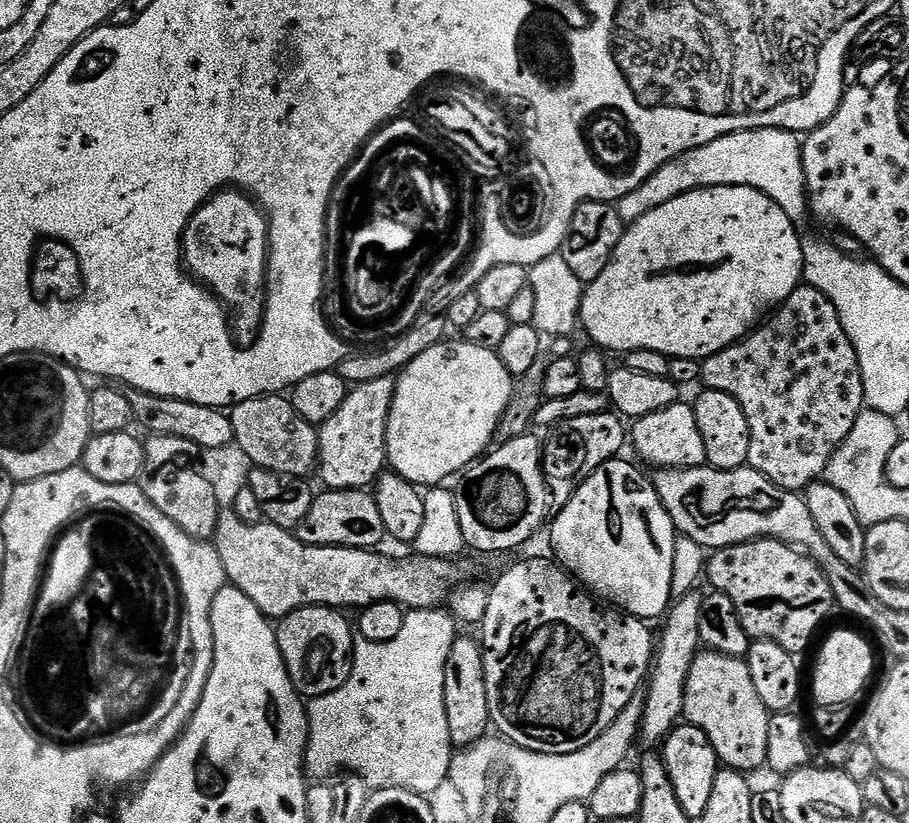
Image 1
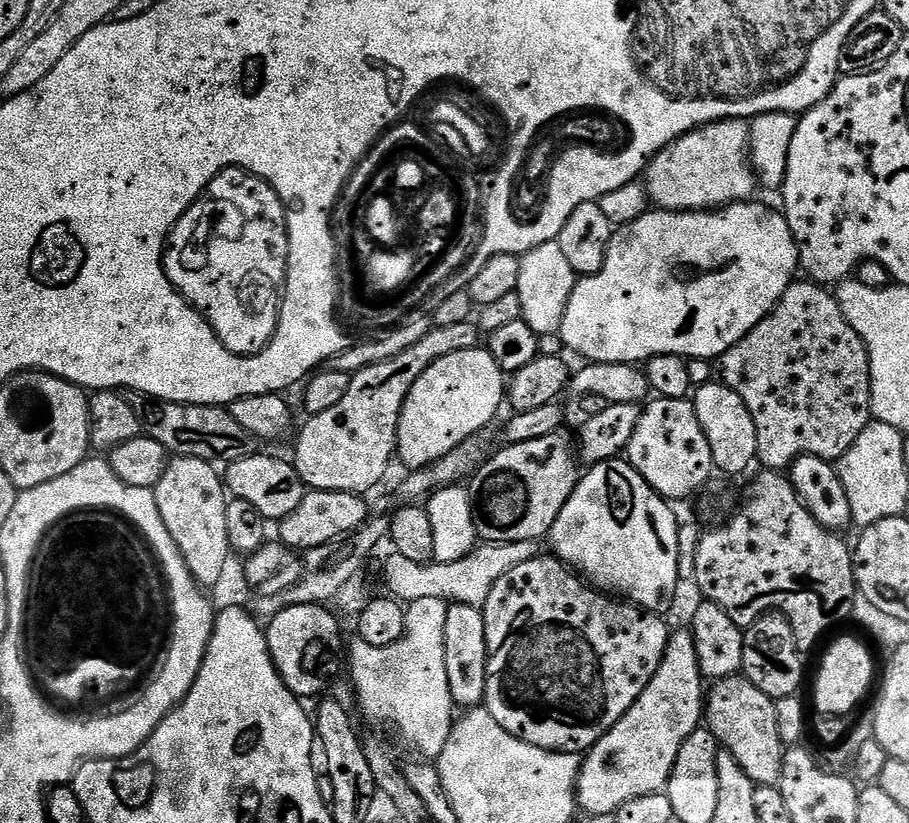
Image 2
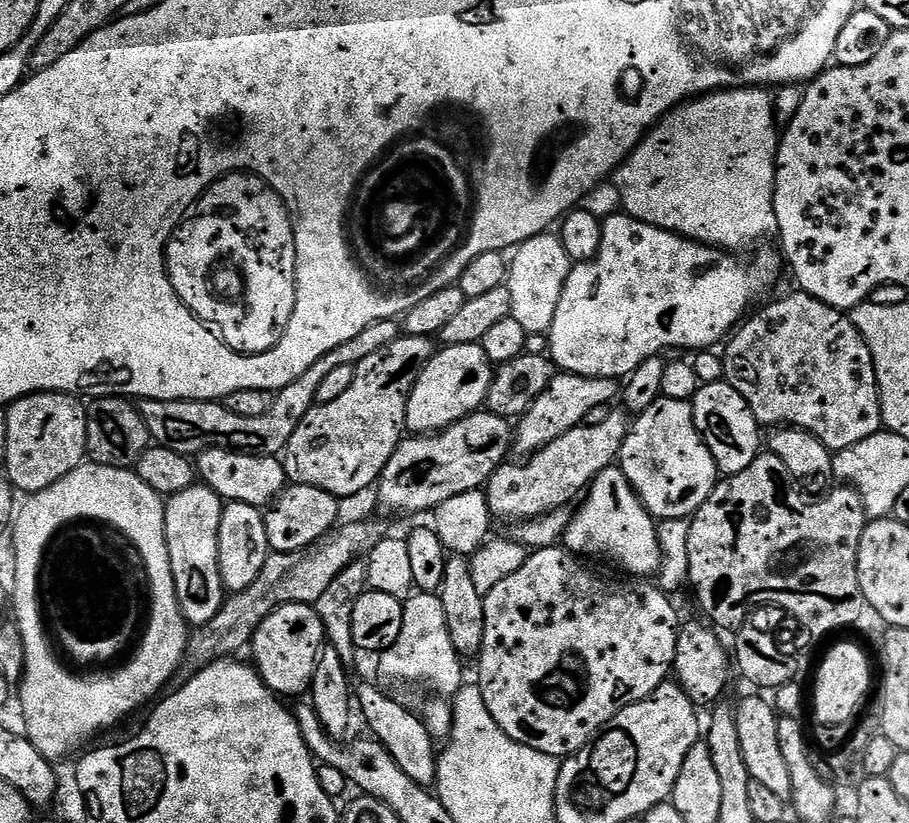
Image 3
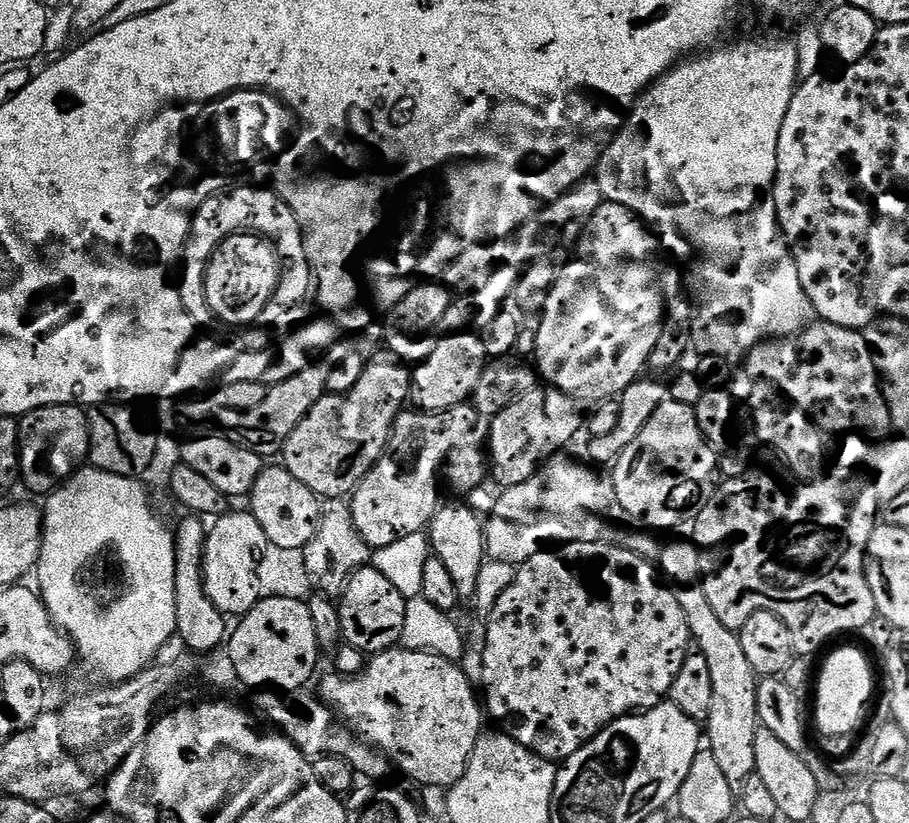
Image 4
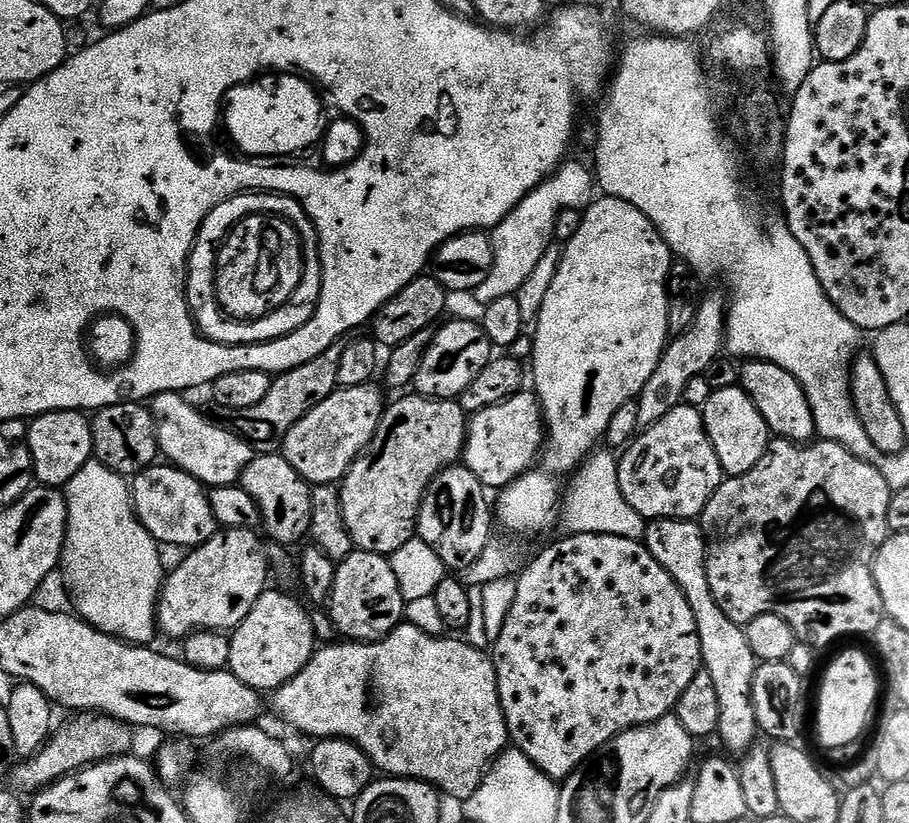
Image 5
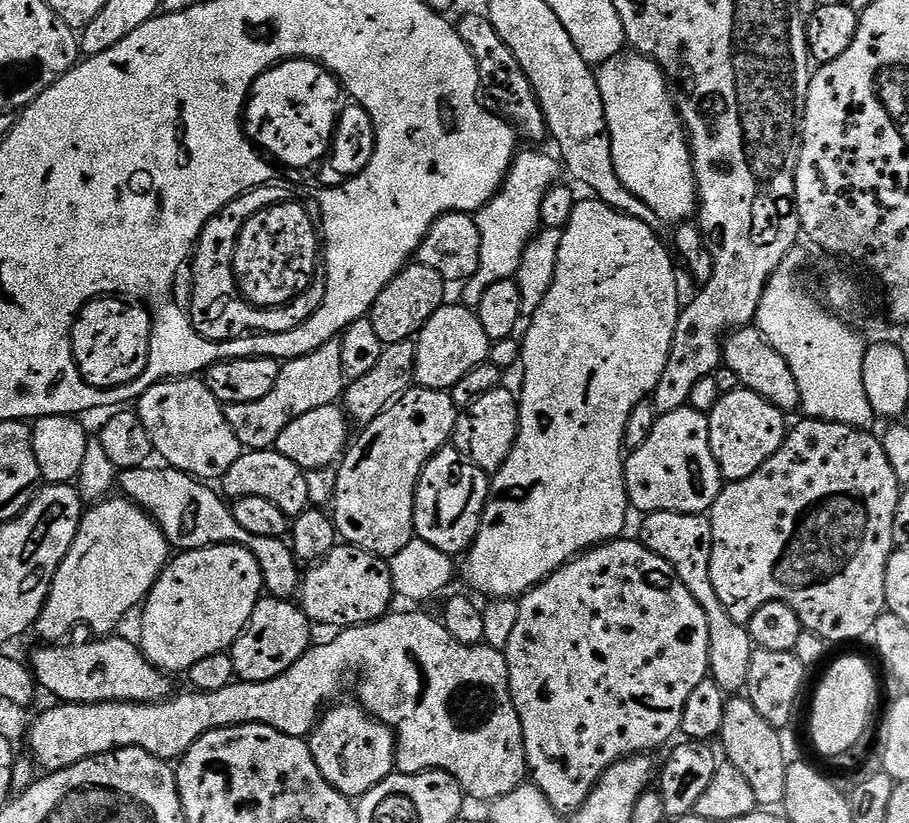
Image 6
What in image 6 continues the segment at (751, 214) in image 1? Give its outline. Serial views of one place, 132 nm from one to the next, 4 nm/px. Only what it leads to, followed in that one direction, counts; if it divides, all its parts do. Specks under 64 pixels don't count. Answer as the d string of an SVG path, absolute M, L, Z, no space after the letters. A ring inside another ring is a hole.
M581 199L574 206L574 214L570 214L570 222L562 230L562 246L558 246L558 270L554 270L554 282L550 282L550 290L546 290L542 306L538 306L536 313L527 321L528 333L522 336L524 381L521 382L520 388L518 387L520 429L510 450L510 458L506 458L506 462L491 477L488 501L484 504L478 534L463 557L465 582L473 588L473 593L481 592L484 598L519 598L542 583L547 576L557 572L564 564L576 559L581 552L625 535L624 523L628 520L628 512L630 513L628 487L624 485L626 421L630 419L630 410L634 410L638 402L651 397L652 391L658 386L658 378L662 378L662 370L666 370L666 358L670 358L678 318L682 311L682 298L678 294L676 281L678 268L677 265L672 265L673 253L669 245L667 248L656 237L657 229L646 226L646 222L638 222L638 218L630 218L606 206L601 200L587 199Z

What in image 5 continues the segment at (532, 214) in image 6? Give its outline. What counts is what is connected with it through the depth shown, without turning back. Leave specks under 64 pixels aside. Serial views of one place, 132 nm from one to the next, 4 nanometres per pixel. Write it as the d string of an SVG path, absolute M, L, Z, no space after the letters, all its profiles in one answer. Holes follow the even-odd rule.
M565 159L551 176L547 176L539 186L530 190L530 194L526 194L526 198L522 198L522 202L518 202L518 206L514 206L514 210L510 210L510 214L506 214L506 218L502 218L502 222L491 229L494 266L490 274L486 274L486 282L482 282L482 286L475 290L477 305L483 306L498 298L515 296L522 282L530 278L530 273L542 254L553 247L554 222L558 220L558 214L562 214L562 210L583 210L588 207L594 196L594 172L589 165L587 168L572 159Z

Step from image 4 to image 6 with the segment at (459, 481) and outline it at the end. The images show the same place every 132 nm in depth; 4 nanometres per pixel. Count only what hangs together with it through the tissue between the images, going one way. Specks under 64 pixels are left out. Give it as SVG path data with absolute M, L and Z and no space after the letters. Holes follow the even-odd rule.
M413 386L400 397L395 400L392 405L387 408L382 414L378 414L378 418L374 418L374 422L370 422L363 429L364 432L360 437L351 441L350 447L345 451L342 459L339 461L337 467L337 490L335 496L330 500L330 515L336 521L336 531L339 539L345 544L352 544L356 548L366 550L375 556L382 556L391 558L394 554L398 554L398 550L402 550L402 546L406 546L414 538L414 525L412 522L412 515L414 514L414 506L416 505L416 484L420 481L422 470L430 462L430 458L434 458L434 454L438 454L443 448L449 447L452 439L452 431L456 429L456 417L458 409L454 406L452 401L452 393L448 390L441 390L439 388L422 388Z

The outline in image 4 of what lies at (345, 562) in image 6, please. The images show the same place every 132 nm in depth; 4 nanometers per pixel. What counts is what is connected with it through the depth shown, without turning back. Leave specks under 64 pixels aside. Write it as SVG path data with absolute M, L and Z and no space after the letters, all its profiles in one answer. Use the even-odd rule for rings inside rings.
M371 566L359 568L348 580L344 591L338 597L338 607L342 618L342 640L350 647L356 647L363 654L387 652L400 644L402 626L406 626L406 606L408 601L394 585L378 574Z

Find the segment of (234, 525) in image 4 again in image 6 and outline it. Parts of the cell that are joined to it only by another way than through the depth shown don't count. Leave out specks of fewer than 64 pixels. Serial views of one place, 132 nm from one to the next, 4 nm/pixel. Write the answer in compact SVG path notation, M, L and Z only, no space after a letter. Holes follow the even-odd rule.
M238 544L210 545L204 549L190 549L173 555L160 571L156 585L148 591L140 616L138 647L145 658L165 674L187 674L202 658L228 652L254 614L254 606L265 591L263 574L251 550Z

